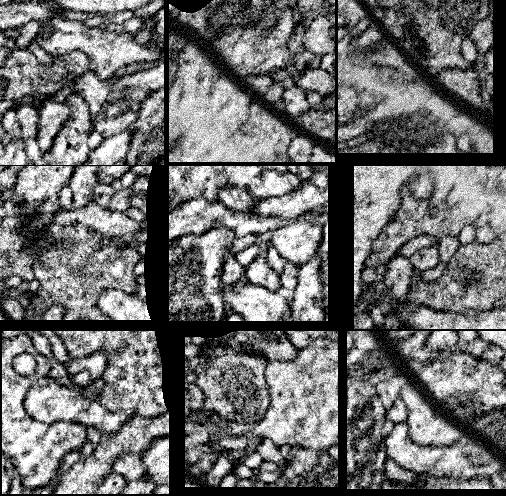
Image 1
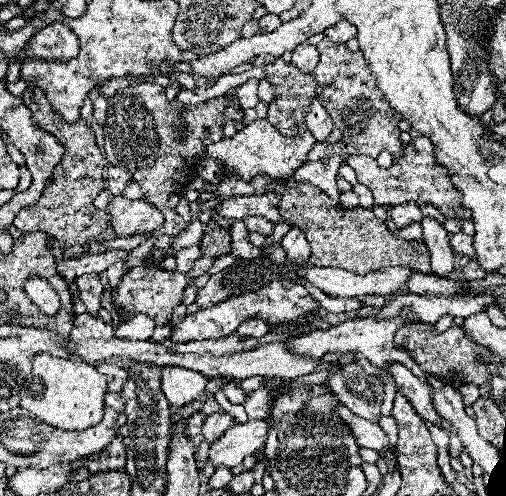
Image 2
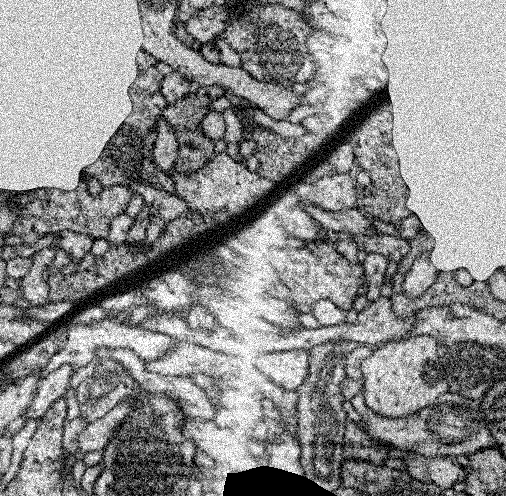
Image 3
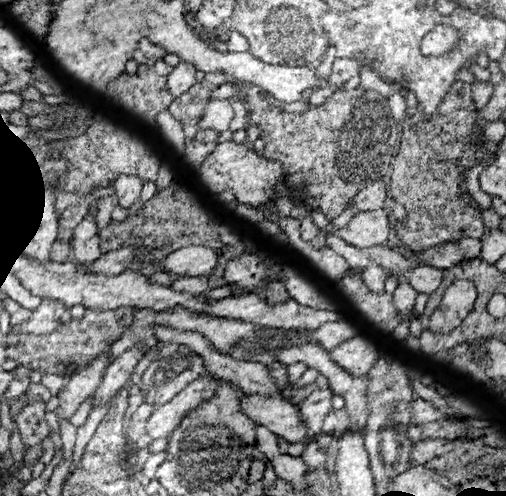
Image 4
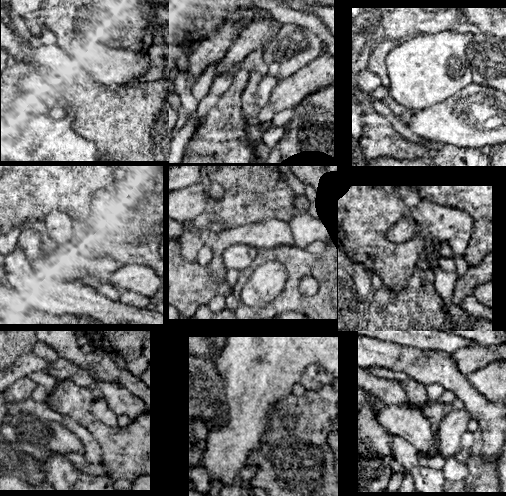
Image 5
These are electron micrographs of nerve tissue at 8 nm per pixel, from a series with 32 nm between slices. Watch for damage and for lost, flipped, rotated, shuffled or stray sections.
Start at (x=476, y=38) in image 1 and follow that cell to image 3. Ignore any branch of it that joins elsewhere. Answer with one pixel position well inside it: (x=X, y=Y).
(x=342, y=159)

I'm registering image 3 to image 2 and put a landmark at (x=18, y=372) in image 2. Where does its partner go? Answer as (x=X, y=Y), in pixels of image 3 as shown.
(x=448, y=355)

